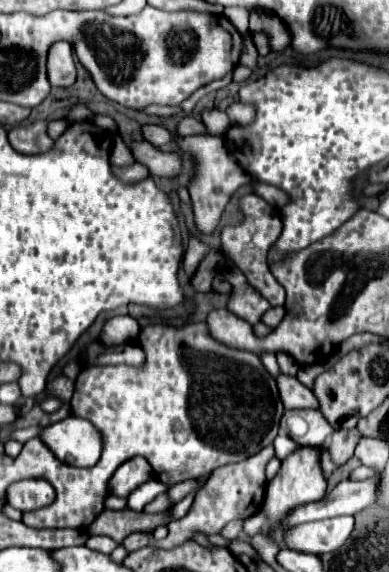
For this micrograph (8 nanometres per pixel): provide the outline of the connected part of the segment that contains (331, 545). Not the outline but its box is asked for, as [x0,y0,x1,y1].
[288,516,354,554]

